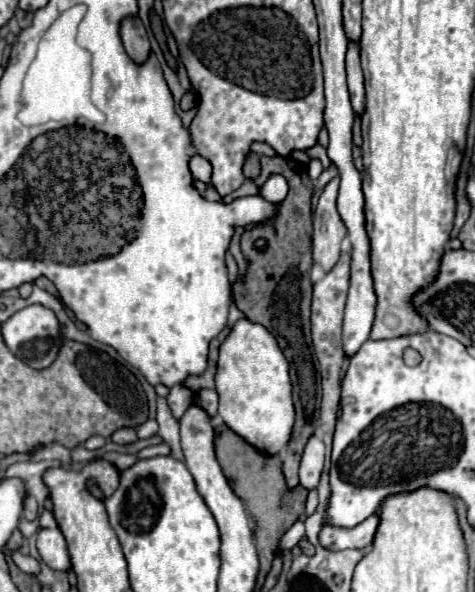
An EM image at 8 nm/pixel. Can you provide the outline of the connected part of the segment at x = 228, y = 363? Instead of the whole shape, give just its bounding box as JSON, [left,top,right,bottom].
[215,318,295,456]

